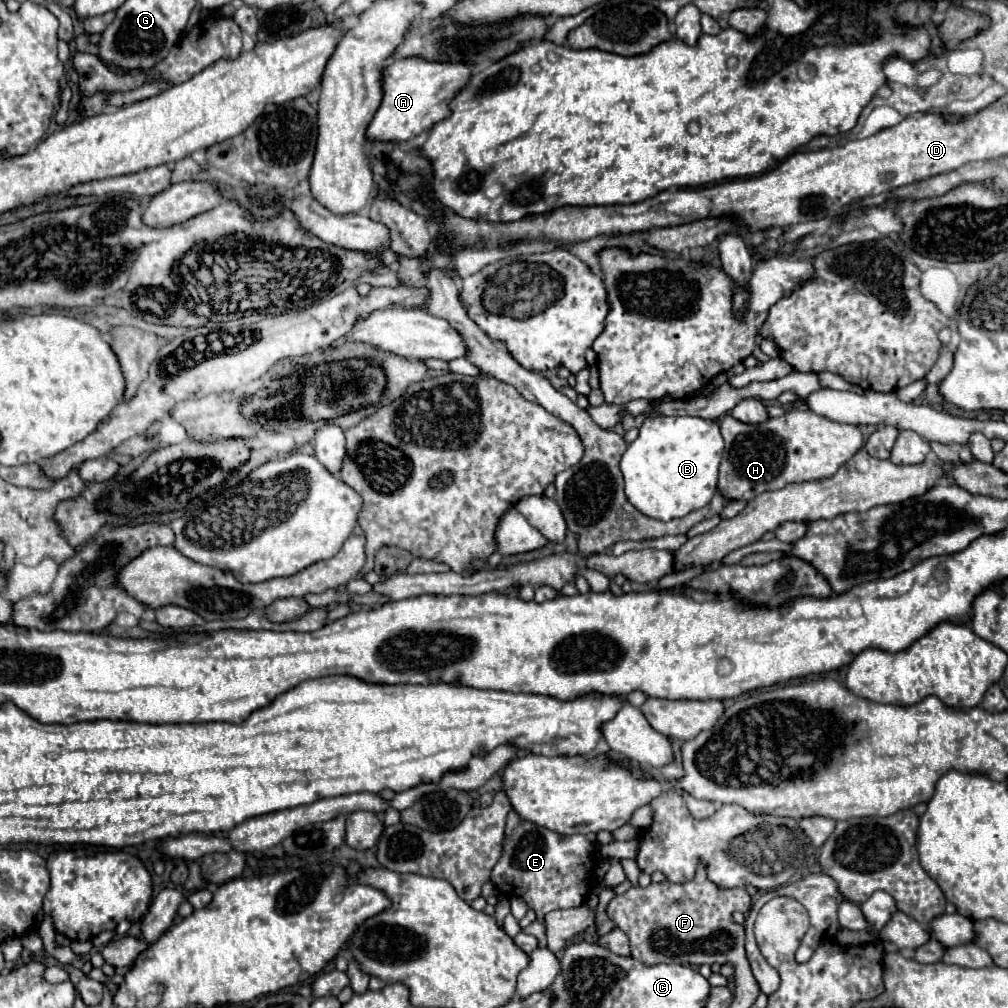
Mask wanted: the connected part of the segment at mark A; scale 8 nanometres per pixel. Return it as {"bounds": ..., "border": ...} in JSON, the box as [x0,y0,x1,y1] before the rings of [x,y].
{"bounds":[366,58,470,142],"border":[[[420,58],[394,60],[382,74],[382,104],[366,128],[368,142],[402,142],[410,140],[436,122],[450,116],[448,102],[468,82],[470,70],[466,64],[438,64]]]}

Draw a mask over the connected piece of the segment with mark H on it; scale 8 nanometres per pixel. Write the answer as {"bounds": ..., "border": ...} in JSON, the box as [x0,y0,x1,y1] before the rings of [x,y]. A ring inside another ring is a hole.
{"bounds":[718,408,862,500],"border":[[[790,408],[784,416],[760,424],[744,424],[730,414],[720,420],[726,442],[718,492],[726,500],[752,500],[766,490],[780,490],[792,482],[808,482],[832,476],[862,446],[862,432],[852,424],[830,422],[810,410]]]}

